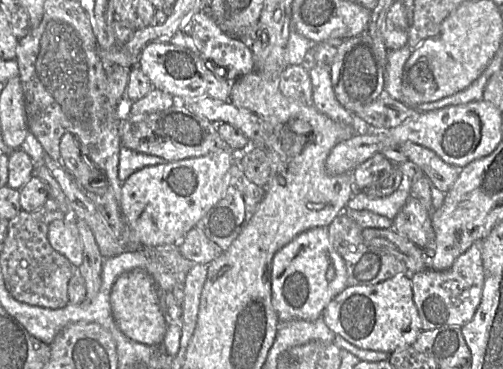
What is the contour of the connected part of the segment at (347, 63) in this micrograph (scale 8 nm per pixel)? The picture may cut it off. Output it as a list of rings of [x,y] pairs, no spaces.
[[[368,33],[344,39],[337,47],[337,53],[330,66],[331,82],[339,103],[355,114],[384,92],[384,67],[378,57]]]

